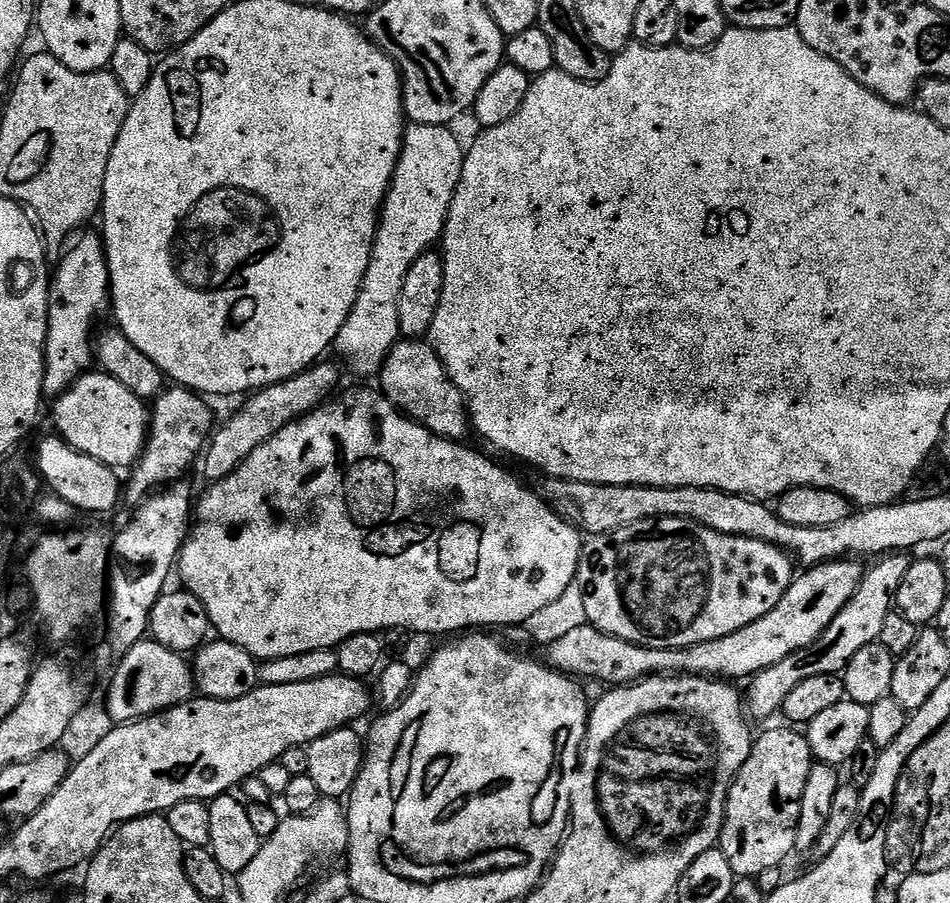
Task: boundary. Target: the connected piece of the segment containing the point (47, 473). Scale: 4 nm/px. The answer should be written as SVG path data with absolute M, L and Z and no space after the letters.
M51 435L46 437L36 448L36 464L34 463L34 468L38 473L39 479L51 491L57 492L62 498L66 498L66 502L70 502L70 506L74 506L81 513L108 512L116 503L119 505L122 500L122 480L116 477L119 476L117 469L106 466L102 462L98 462L78 450L74 450L69 444L64 443L59 435Z

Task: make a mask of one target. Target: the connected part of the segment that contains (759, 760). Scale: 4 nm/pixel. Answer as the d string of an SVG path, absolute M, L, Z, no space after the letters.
M792 726L772 728L755 737L750 758L737 774L724 807L724 825L720 831L721 852L726 854L737 877L755 878L762 870L780 868L796 848L799 805L814 757L807 735Z

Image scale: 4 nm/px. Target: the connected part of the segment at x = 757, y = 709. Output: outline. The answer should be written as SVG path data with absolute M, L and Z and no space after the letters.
M888 554L877 559L873 568L869 567L864 573L856 593L842 606L840 613L810 642L810 646L802 646L802 650L794 650L787 658L782 658L782 662L774 662L774 666L766 666L766 670L757 672L755 676L747 681L746 688L746 712L753 721L768 720L772 715L779 713L783 709L787 695L794 686L806 678L814 678L814 674L840 674L862 650L862 646L875 644L882 634L882 626L888 615L894 611L894 601L896 592L899 590L900 580L907 574L910 565L909 558L904 554Z

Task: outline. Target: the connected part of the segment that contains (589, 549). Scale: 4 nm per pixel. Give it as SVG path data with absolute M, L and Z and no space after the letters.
M654 518L634 522L634 526L622 526L622 530L608 532L605 536L585 539L580 565L576 571L575 587L580 588L580 604L584 607L583 619L598 630L647 648L689 648L698 642L726 638L726 634L734 634L734 630L742 630L742 626L750 626L750 622L758 622L758 618L770 614L770 610L774 610L778 602L782 602L782 594L786 594L786 590L792 585L794 579L792 564L794 565L793 557L776 544L755 540L749 536L718 534L698 522L690 522L682 518Z

